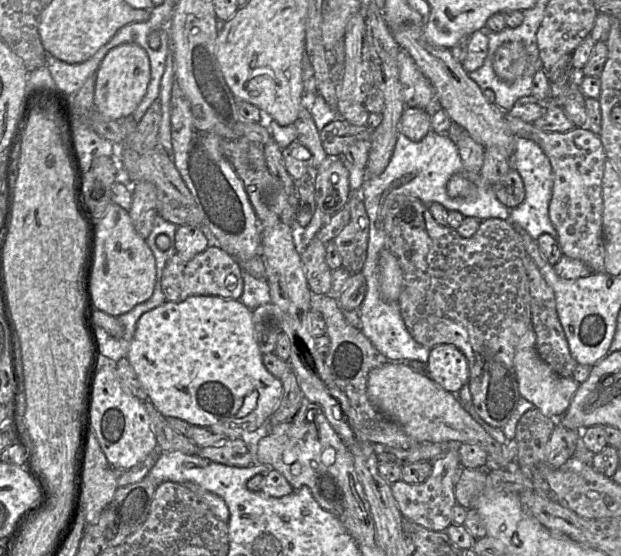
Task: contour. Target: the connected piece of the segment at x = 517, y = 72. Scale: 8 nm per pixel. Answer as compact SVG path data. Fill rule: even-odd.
M506 42L495 52L493 70L502 81L512 83L524 75L528 54L521 42Z

